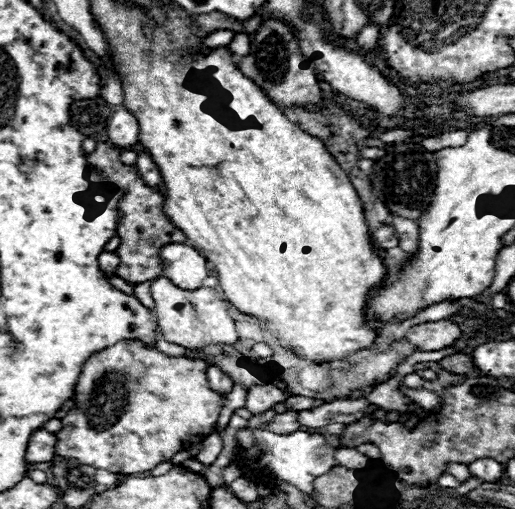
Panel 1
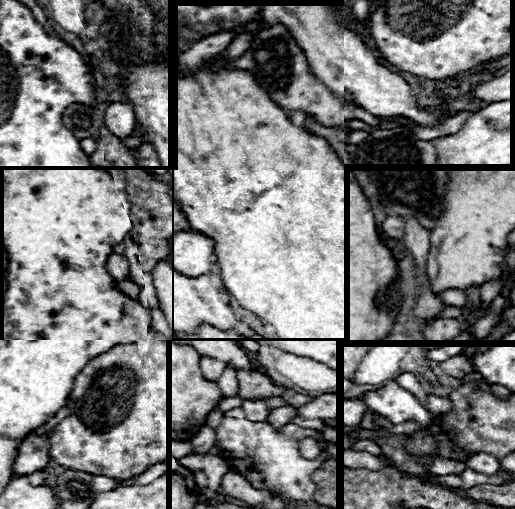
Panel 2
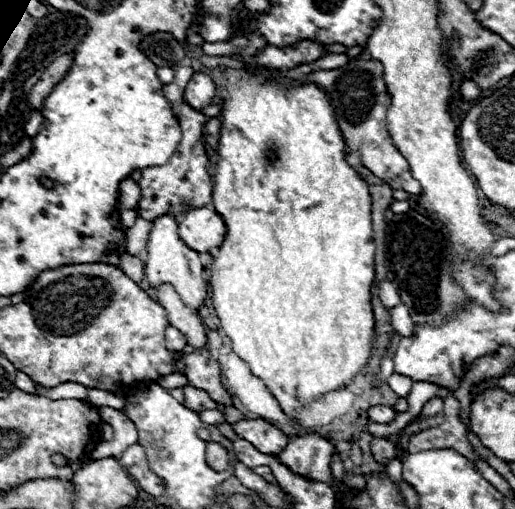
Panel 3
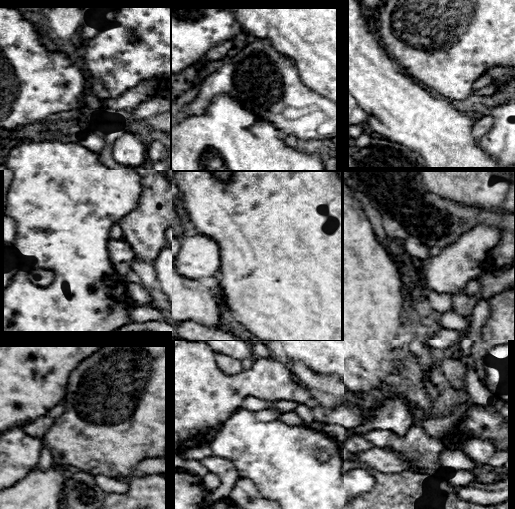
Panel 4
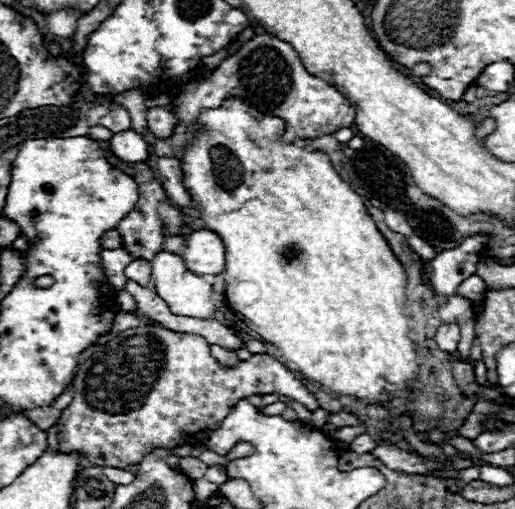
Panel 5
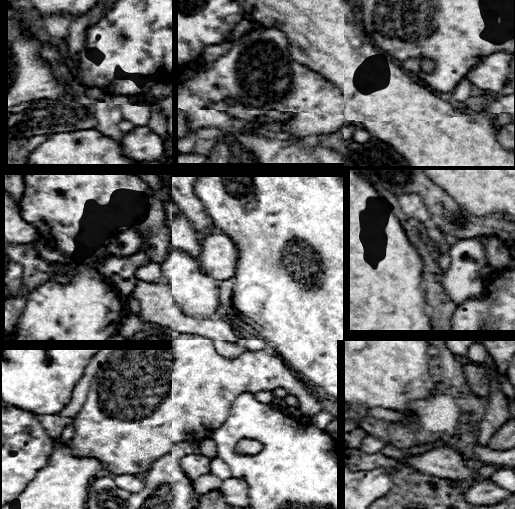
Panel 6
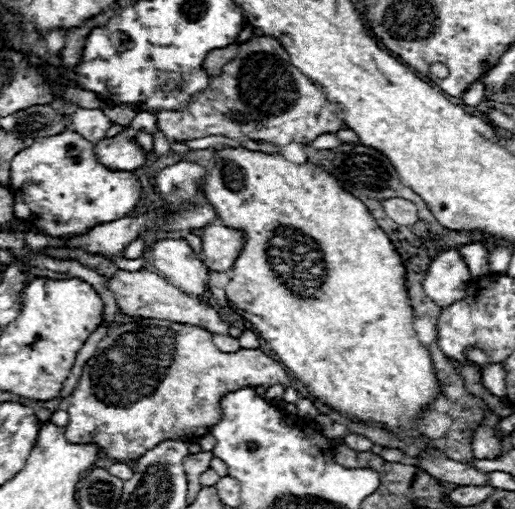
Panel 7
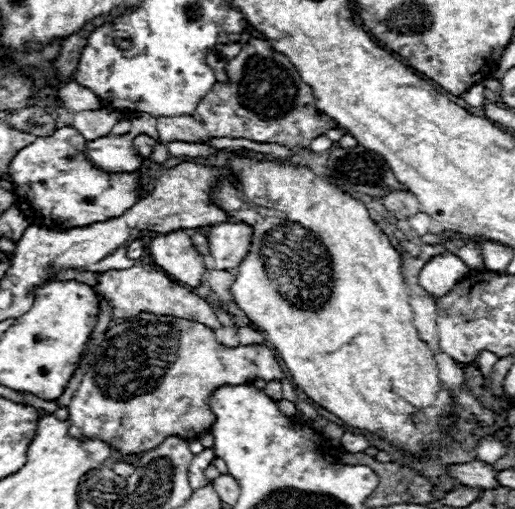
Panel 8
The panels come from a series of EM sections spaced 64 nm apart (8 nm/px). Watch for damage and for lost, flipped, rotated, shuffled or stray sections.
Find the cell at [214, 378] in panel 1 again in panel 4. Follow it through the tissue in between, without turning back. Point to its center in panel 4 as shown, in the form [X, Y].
[230, 365]

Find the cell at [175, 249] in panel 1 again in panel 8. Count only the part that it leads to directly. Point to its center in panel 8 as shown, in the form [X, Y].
[230, 242]

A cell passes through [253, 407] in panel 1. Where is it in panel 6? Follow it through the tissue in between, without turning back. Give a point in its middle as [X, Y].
[160, 394]

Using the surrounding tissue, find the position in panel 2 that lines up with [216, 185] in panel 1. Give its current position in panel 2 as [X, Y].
[216, 176]

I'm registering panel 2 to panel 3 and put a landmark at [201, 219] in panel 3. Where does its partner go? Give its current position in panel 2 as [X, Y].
[191, 240]

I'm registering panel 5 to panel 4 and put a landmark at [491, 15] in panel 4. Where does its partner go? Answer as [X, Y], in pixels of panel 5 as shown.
[486, 18]

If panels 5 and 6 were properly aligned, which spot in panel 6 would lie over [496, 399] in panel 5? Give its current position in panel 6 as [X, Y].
[505, 400]

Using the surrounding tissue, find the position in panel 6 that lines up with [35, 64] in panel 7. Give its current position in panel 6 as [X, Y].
[34, 58]

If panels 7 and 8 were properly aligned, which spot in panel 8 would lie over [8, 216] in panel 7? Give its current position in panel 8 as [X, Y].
[8, 216]

